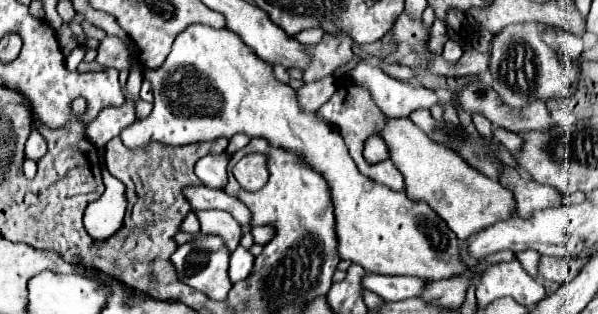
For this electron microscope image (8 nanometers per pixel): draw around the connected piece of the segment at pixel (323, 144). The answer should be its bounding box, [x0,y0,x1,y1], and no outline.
[121,24,465,280]

